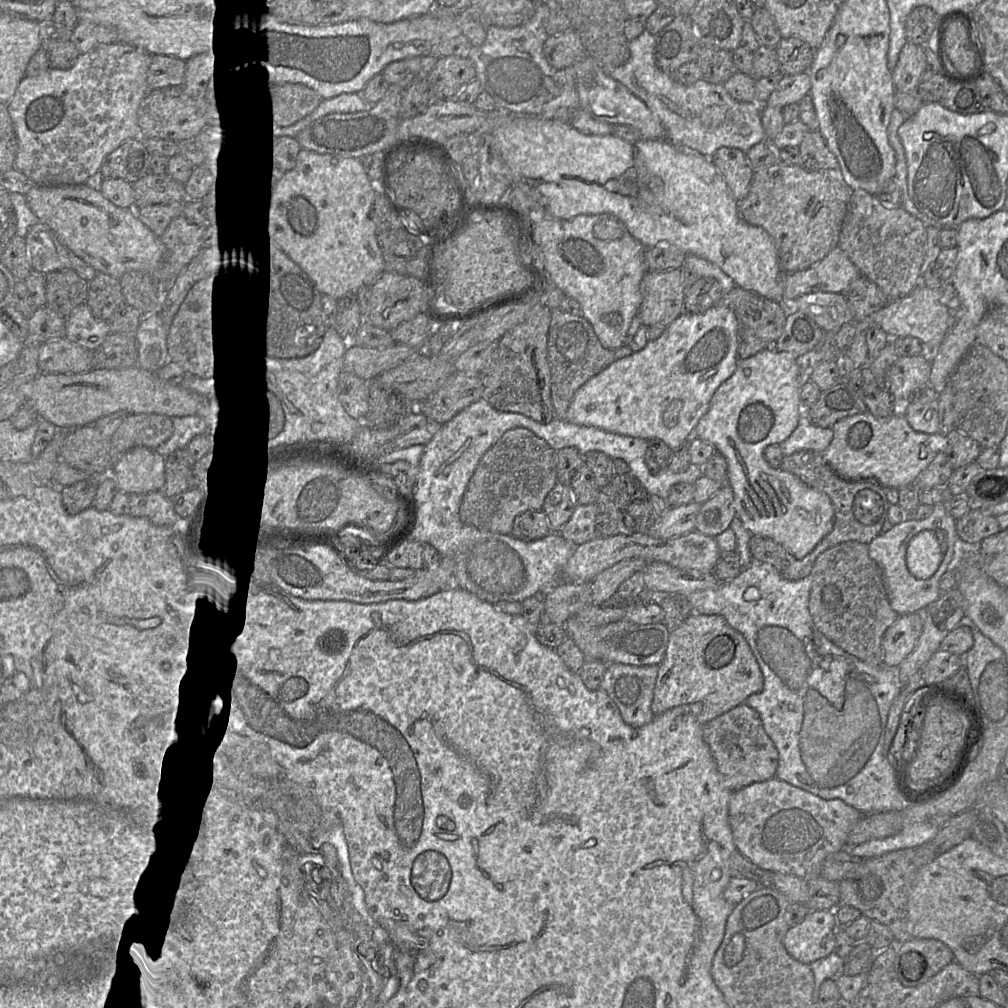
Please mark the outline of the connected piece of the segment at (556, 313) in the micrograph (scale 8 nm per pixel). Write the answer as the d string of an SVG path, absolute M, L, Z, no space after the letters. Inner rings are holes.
M559 307L551 309L547 355L550 368L551 403L555 417L565 419L576 391L614 362L614 351L602 346L591 324L582 315L566 313Z

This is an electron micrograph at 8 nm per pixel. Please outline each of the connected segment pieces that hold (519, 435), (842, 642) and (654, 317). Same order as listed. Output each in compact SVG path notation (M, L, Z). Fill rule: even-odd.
M527 428L507 430L481 458L462 498L460 519L480 530L509 535L515 517L525 511L541 510L545 498L556 484L557 451Z
M847 541L824 551L811 572L813 582L809 597L809 612L816 628L845 652L871 665L883 664L882 639L898 614L892 609L883 583L880 567L869 556L869 545Z
M683 270L648 271L640 284L642 325L666 327L684 312Z

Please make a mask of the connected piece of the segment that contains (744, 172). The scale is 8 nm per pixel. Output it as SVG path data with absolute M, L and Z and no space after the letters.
M721 147L712 158L716 168L725 179L734 198L739 202L749 193L755 170L747 154L740 149Z

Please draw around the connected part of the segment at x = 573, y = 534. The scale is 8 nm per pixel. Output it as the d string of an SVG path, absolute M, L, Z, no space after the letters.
M576 505L573 514L558 532L564 539L579 546L597 538L595 530L596 505Z

